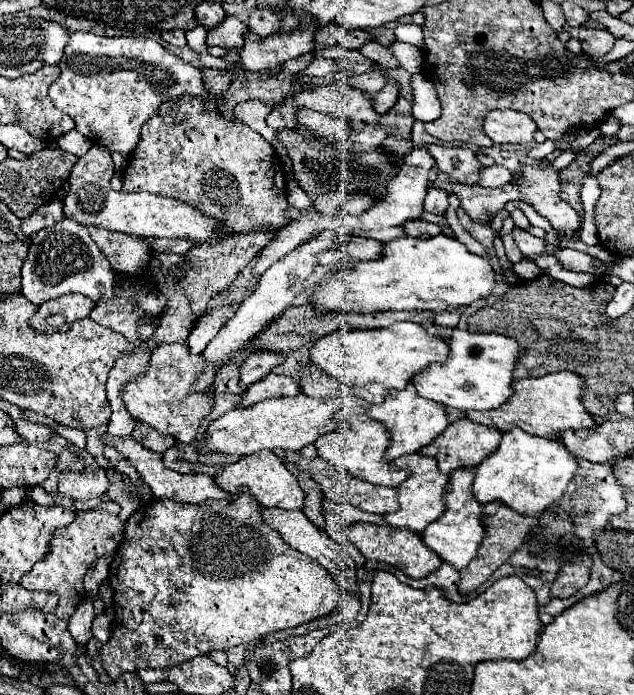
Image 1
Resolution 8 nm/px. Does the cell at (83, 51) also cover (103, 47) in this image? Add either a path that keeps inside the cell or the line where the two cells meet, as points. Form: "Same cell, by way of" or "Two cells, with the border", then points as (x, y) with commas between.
Same cell, by way of (93, 50)

